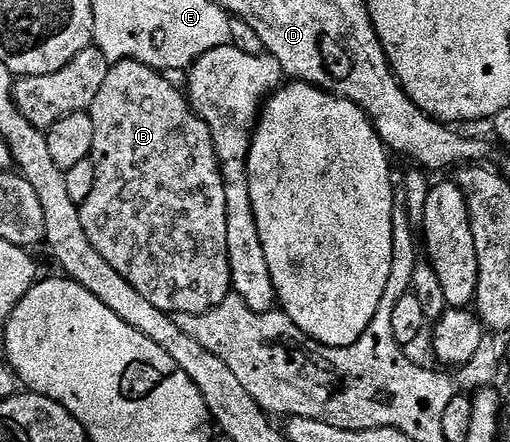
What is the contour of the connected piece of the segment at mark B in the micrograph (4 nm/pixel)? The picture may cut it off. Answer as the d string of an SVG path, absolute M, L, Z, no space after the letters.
M128 58L112 65L102 75L100 83L96 85L95 91L92 93L93 105L87 108L90 120L93 123L93 141L91 145L91 160L93 162L93 182L87 196L80 201L81 221L83 222L83 230L87 230L87 238L91 238L91 246L95 246L95 250L99 250L99 254L103 254L103 258L107 258L107 262L111 262L111 266L115 266L115 270L123 278L127 278L127 282L131 282L131 286L135 286L137 292L143 294L143 298L147 298L150 302L158 306L169 306L165 304L197 304L201 306L208 305L210 302L216 301L230 291L233 271L229 269L229 247L227 246L227 194L225 193L225 180L221 177L221 165L217 158L217 147L213 144L213 131L210 130L208 122L201 119L197 115L188 95L184 91L181 92L168 80L165 76L160 76L153 68L148 68L145 64L140 64L135 58Z

